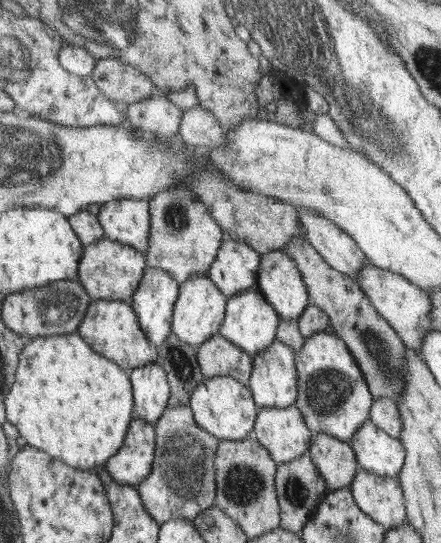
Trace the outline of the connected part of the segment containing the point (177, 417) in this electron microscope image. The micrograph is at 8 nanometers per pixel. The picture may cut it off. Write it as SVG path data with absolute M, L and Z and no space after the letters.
M190 405L168 408L154 429L157 435L156 457L149 477L137 488L145 509L163 526L179 518L194 520L216 501L216 454L222 440L197 424Z

